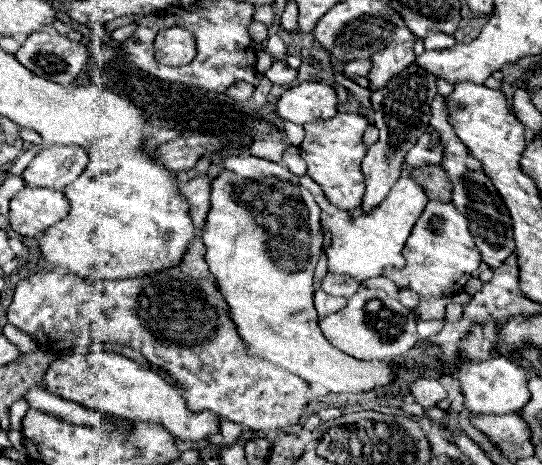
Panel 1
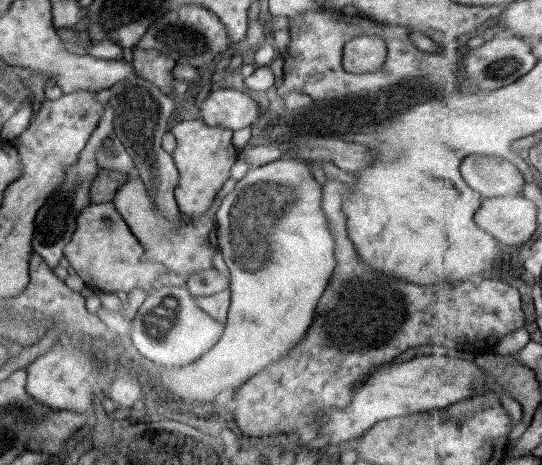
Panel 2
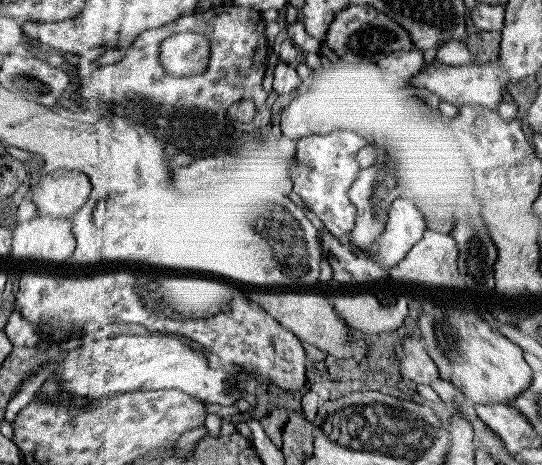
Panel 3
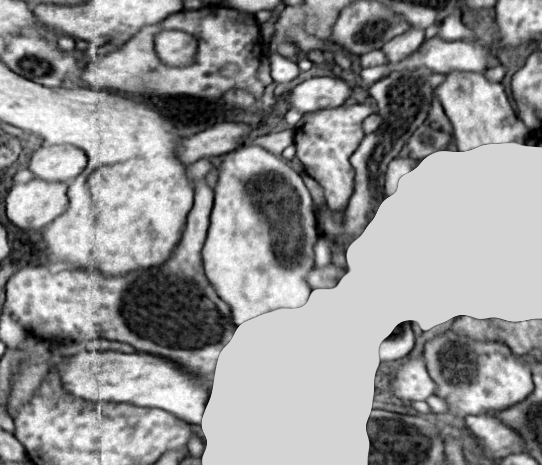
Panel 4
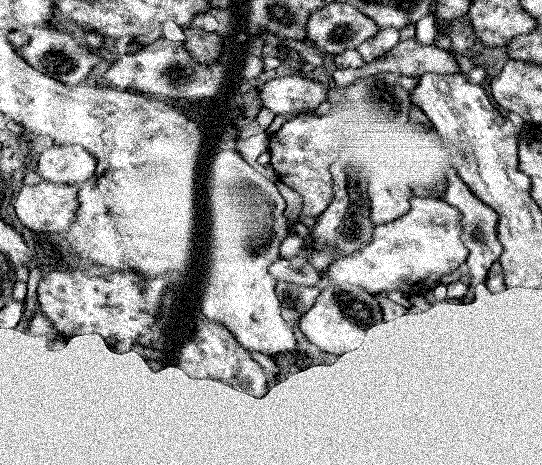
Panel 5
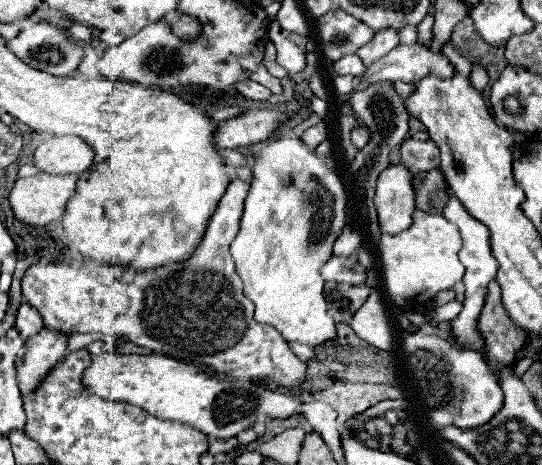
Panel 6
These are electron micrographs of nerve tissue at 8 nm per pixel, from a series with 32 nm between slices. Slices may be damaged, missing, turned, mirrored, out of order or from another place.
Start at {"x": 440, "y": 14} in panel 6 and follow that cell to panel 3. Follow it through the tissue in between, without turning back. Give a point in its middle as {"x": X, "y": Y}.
{"x": 487, "y": 17}

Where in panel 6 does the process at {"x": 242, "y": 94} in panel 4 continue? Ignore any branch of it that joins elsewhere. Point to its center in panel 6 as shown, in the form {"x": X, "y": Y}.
{"x": 249, "y": 88}

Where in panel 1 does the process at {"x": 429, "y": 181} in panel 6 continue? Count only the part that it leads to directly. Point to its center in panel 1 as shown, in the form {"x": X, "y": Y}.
{"x": 437, "y": 186}

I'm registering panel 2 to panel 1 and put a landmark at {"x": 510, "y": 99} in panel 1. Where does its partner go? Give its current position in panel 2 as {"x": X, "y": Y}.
{"x": 35, "y": 108}

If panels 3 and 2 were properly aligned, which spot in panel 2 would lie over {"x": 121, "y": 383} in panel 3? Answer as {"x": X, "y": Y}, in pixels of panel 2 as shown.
{"x": 422, "y": 400}

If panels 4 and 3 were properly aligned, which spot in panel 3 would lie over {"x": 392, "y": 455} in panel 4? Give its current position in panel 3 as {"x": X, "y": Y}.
{"x": 396, "y": 444}

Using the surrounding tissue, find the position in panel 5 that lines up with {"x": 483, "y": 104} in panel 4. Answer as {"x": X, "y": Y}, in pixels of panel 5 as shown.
{"x": 466, "y": 106}

